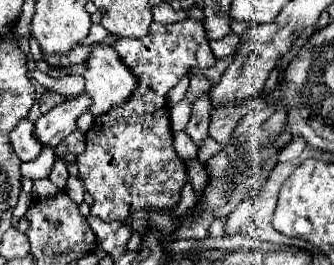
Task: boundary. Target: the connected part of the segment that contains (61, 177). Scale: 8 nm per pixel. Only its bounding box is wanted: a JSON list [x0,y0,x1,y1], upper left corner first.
[48,157,68,187]

